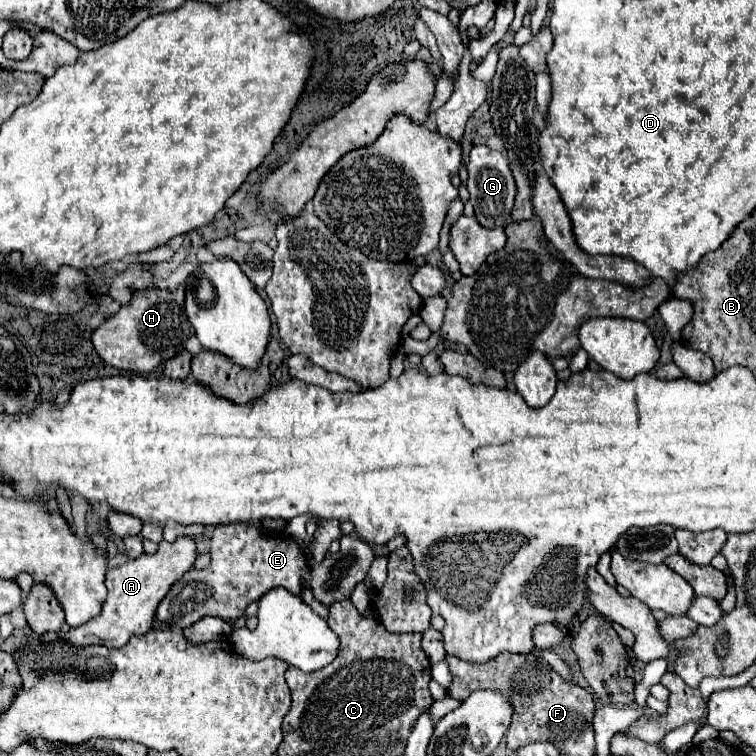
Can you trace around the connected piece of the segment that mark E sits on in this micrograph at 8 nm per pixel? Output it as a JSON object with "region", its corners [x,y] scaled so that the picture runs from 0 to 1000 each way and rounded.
{"region":[[[298,693],[287,696],[279,709],[279,746],[271,754],[253,751],[245,757],[213,794],[205,820],[247,831],[271,815],[287,815],[295,820],[313,820],[324,804],[343,794],[353,780],[374,775],[388,786],[398,786],[398,757],[406,746],[396,722],[380,712],[348,712],[337,693]]]}

